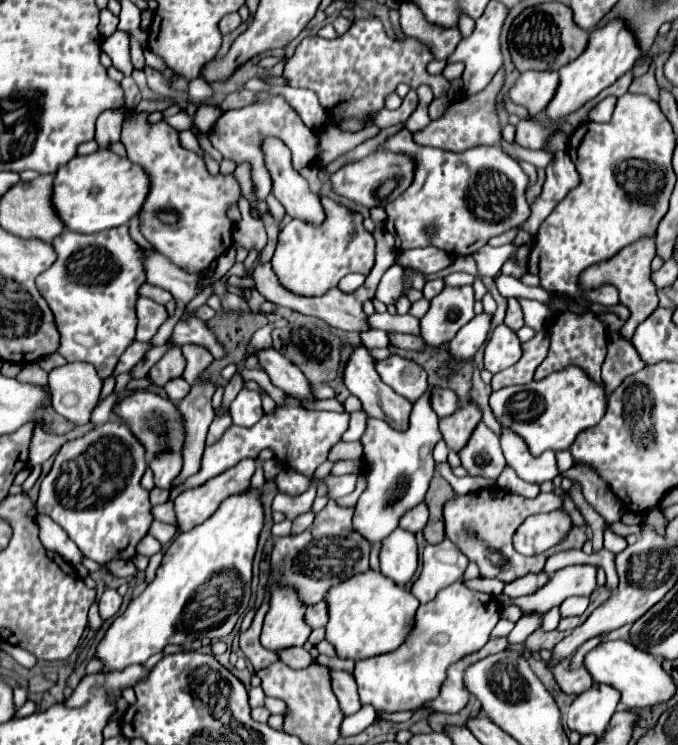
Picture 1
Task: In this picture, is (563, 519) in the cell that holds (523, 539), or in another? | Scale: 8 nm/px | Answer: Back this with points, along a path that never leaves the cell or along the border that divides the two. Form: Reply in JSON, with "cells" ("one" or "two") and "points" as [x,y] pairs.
{"cells":"one","points":[[520,534]]}

